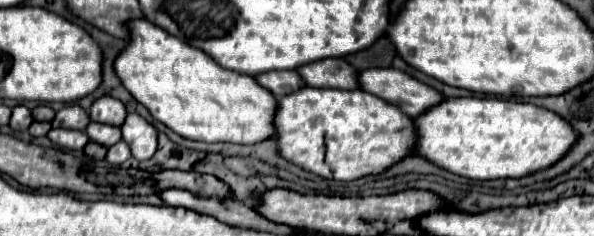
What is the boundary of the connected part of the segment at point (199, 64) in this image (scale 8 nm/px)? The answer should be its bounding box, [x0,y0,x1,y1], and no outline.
[114,19,276,145]

